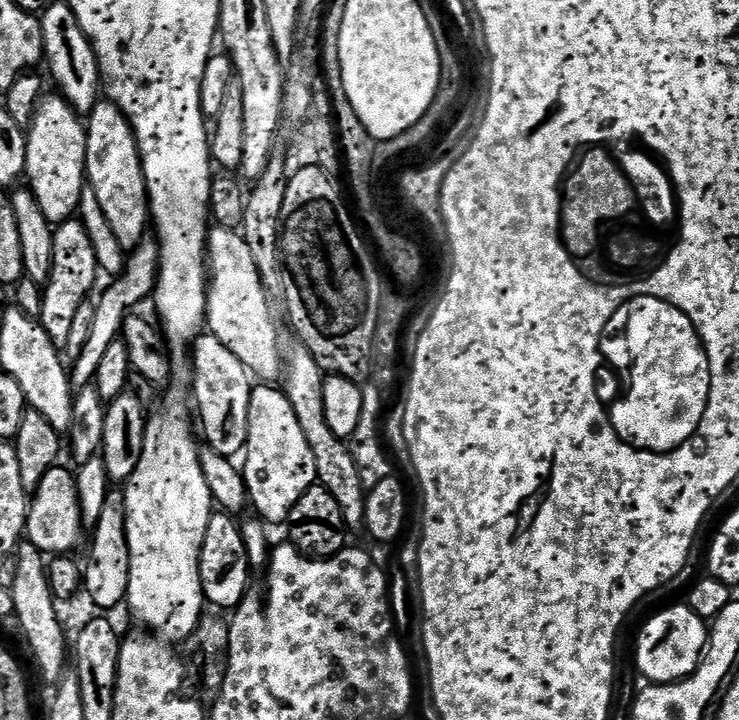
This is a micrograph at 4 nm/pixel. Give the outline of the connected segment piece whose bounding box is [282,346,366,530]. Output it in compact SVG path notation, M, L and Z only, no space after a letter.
M297 347L292 357L287 357L286 367L282 372L282 390L294 406L294 414L298 417L298 426L302 426L302 434L306 434L306 442L310 442L310 450L316 467L316 479L330 494L334 494L334 502L342 506L344 520L349 529L363 529L366 518L366 489L362 478L359 477L359 468L355 465L349 445L330 430L326 422L326 409L322 399L322 386L326 373L320 369L318 362L304 347Z

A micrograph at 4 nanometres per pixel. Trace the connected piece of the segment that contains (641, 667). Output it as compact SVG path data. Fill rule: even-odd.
M680 602L673 608L664 608L645 622L636 640L636 668L652 684L675 684L696 673L697 666L704 659L709 639L709 625L698 618L687 603Z

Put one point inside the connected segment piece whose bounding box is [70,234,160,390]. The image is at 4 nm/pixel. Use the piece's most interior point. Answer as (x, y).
(138, 280)

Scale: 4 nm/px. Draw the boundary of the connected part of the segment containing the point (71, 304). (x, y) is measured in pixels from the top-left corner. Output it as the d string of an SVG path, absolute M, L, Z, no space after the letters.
M79 218L65 220L54 228L54 266L50 266L50 278L43 285L43 300L39 322L50 334L57 348L67 349L70 342L70 330L74 326L74 314L78 314L78 306L89 299L92 287L96 284L98 267L94 245L86 232L86 226Z

